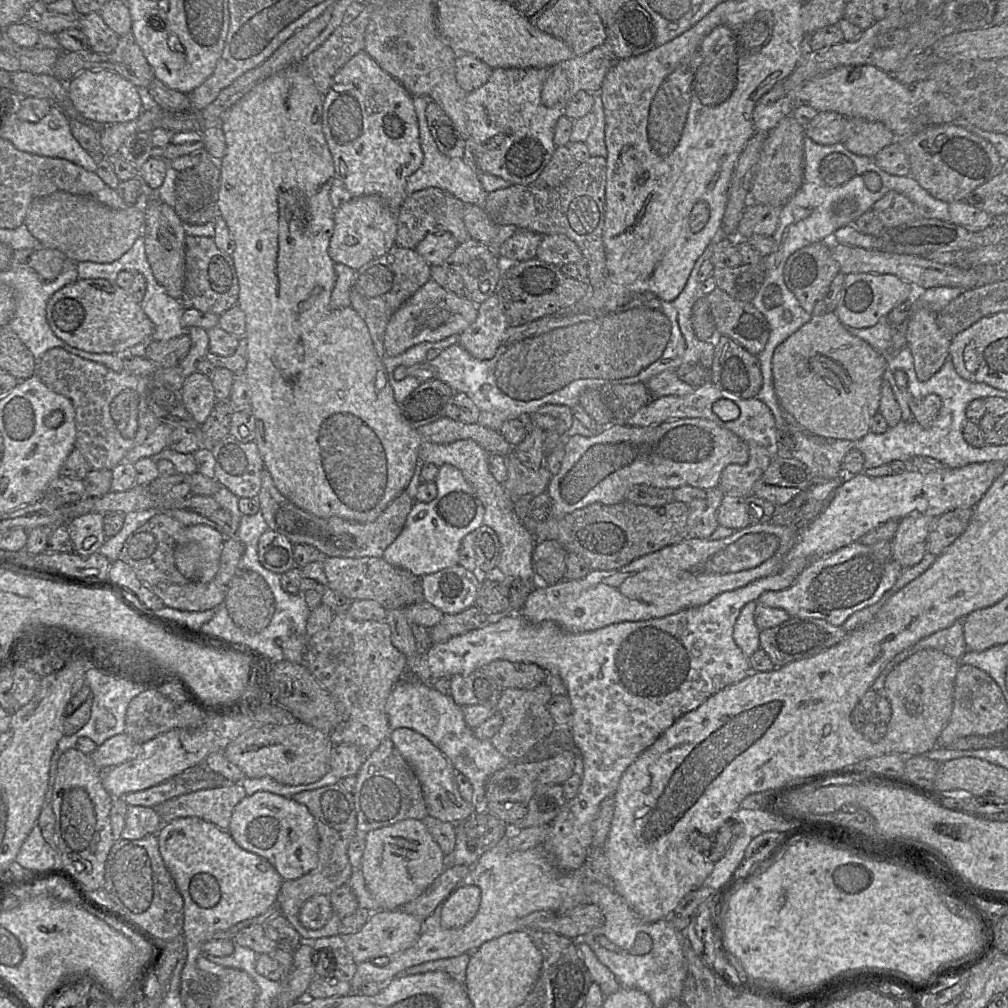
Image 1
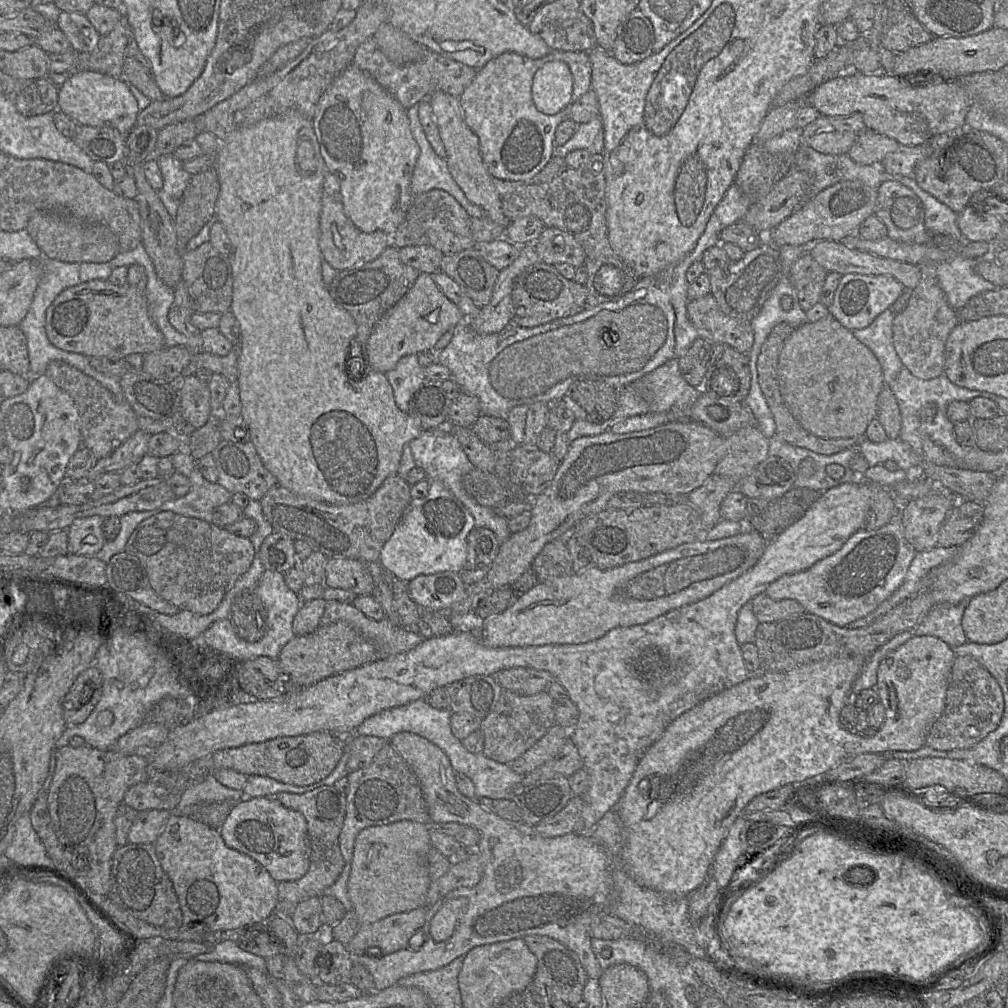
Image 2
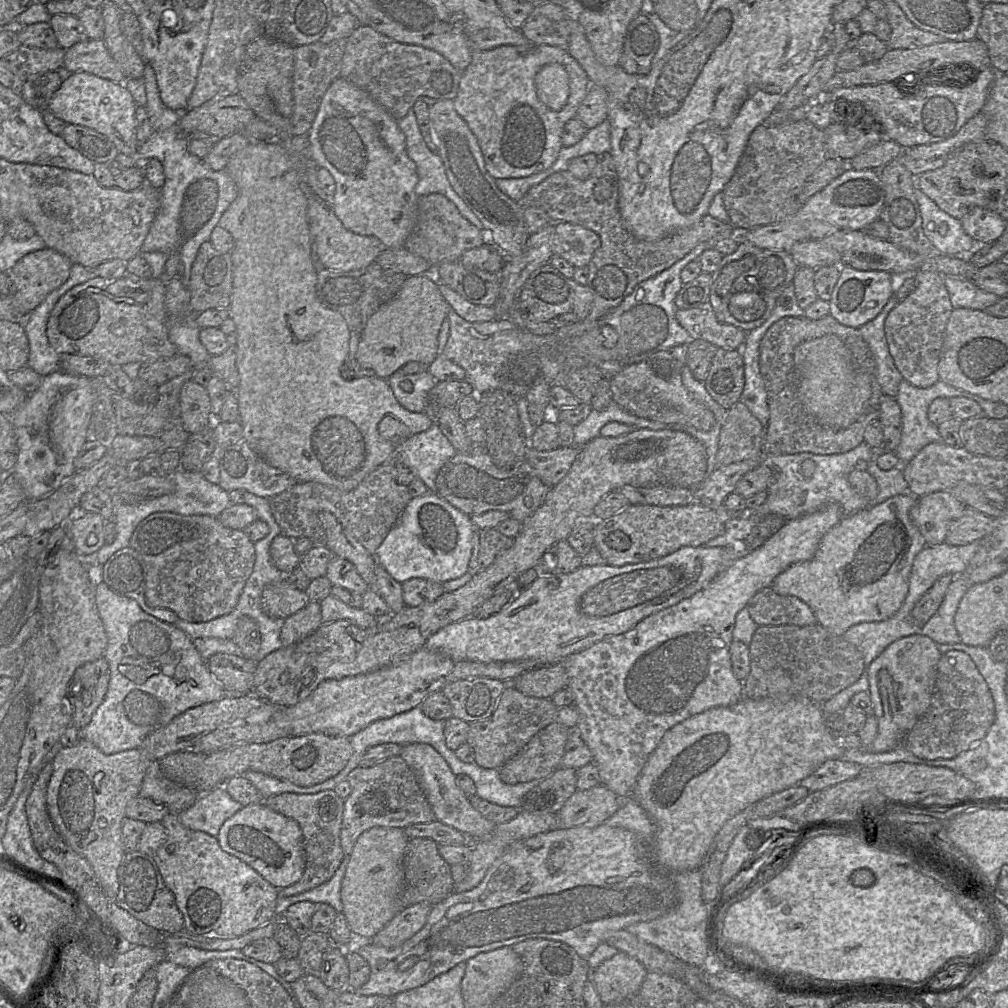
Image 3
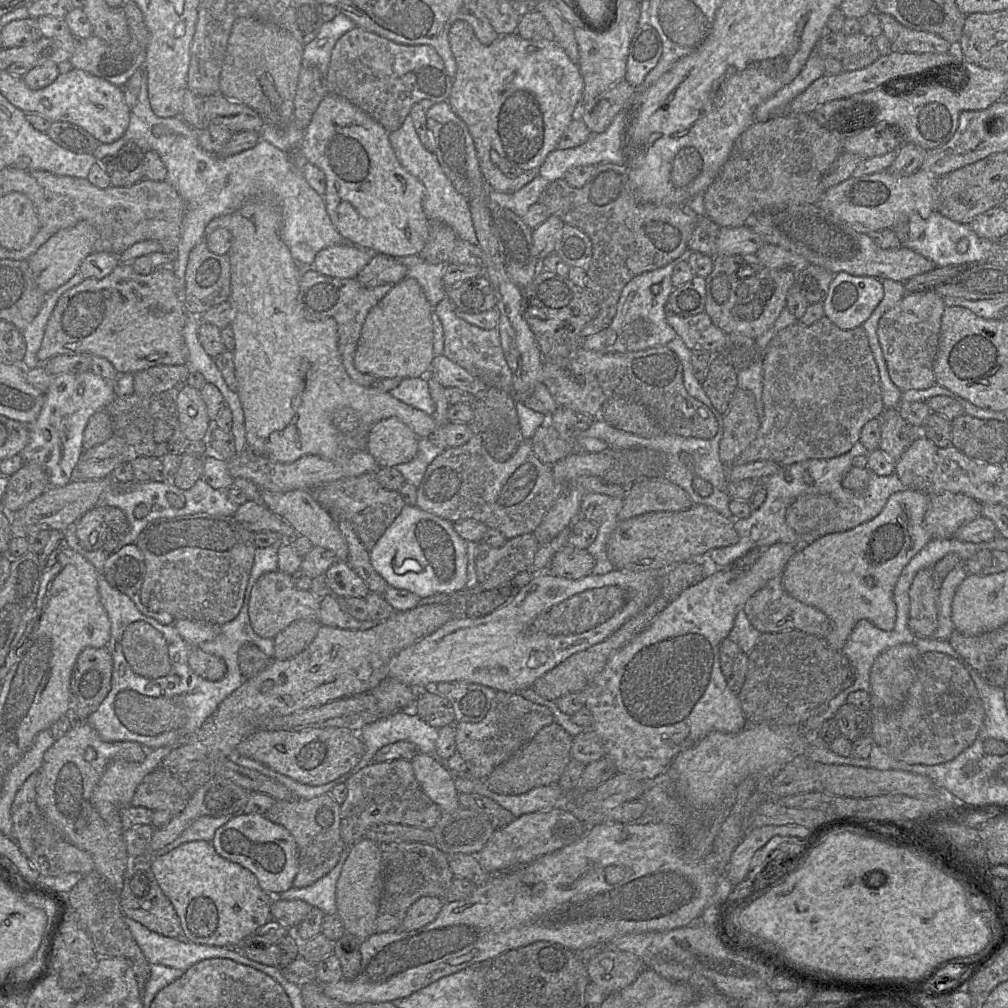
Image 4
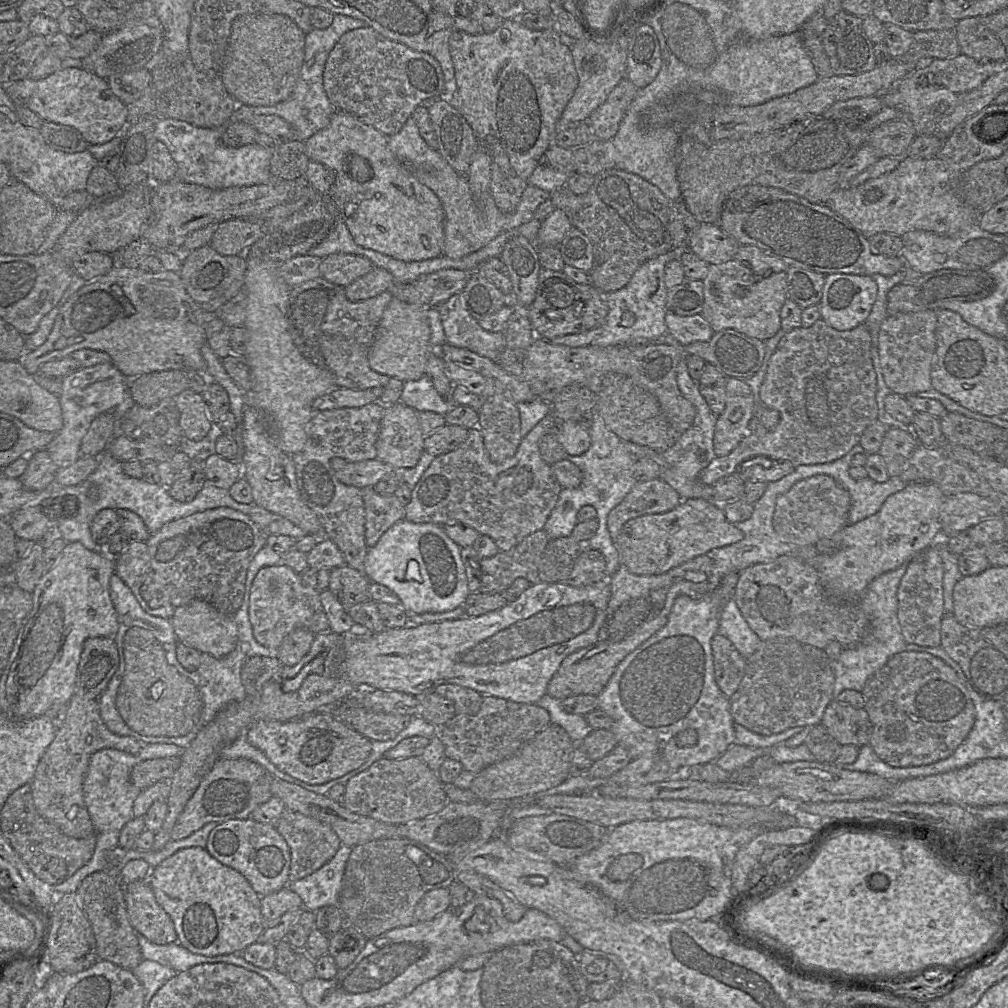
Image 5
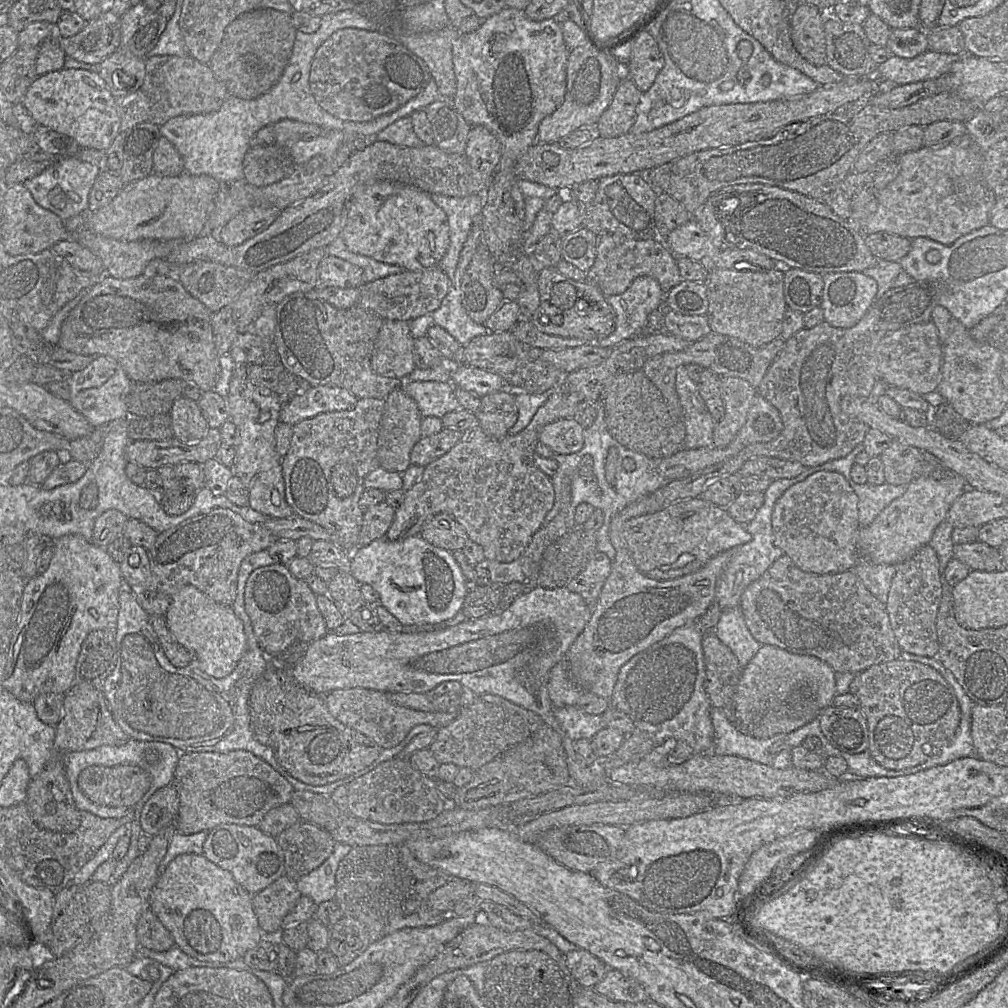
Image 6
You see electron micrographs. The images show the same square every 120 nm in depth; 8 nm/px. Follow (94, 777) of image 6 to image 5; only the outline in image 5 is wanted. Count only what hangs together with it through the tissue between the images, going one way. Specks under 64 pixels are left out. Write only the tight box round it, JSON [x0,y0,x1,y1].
[131,756,181,790]

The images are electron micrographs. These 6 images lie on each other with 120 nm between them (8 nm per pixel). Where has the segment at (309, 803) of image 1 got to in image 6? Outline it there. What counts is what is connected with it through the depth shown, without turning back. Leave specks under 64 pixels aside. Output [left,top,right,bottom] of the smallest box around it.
[275,820,335,881]

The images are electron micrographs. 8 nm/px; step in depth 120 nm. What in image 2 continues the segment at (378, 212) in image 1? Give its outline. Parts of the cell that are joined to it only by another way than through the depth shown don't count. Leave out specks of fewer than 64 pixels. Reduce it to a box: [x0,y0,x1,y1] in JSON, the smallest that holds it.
[318,192,392,271]

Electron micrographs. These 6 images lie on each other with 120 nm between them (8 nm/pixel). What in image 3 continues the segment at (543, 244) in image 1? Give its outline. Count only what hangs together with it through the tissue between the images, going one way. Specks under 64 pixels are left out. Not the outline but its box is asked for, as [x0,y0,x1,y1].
[551,223,600,268]

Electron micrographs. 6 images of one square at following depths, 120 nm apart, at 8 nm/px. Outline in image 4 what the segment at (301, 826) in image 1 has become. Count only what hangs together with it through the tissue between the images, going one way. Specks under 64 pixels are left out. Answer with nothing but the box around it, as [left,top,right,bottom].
[211,813,298,896]

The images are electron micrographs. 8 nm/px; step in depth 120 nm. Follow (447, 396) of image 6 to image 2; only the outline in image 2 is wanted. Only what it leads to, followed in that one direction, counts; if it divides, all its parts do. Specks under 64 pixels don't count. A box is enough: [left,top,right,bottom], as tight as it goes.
[385,354,427,412]

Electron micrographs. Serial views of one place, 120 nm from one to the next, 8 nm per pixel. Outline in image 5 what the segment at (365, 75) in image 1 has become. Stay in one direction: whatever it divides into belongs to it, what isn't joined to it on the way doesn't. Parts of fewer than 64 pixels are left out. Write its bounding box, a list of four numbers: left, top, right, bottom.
[304,111,445,261]

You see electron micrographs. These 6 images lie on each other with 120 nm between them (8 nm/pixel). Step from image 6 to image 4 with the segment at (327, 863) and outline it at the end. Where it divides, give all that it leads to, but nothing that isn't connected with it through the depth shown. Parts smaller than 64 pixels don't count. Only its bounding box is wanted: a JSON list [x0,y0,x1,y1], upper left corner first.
[275,846,350,915]

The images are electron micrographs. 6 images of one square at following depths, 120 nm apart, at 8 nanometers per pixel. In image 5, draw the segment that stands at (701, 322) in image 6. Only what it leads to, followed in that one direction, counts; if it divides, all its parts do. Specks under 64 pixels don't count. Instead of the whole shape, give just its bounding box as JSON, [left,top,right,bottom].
[665,312,714,346]

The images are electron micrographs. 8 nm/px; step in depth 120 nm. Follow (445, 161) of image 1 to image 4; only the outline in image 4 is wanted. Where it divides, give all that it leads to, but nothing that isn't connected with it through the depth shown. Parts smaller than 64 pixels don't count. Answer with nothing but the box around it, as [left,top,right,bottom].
[389,114,478,245]

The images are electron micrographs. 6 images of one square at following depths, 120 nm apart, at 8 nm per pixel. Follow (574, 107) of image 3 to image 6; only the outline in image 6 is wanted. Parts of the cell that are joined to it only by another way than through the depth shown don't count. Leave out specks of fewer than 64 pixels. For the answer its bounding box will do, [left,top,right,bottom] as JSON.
[452,7,569,267]

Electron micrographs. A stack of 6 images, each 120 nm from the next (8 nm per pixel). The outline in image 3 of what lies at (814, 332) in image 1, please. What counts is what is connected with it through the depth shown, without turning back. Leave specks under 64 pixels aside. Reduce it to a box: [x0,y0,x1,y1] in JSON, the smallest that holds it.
[794,334,872,429]

